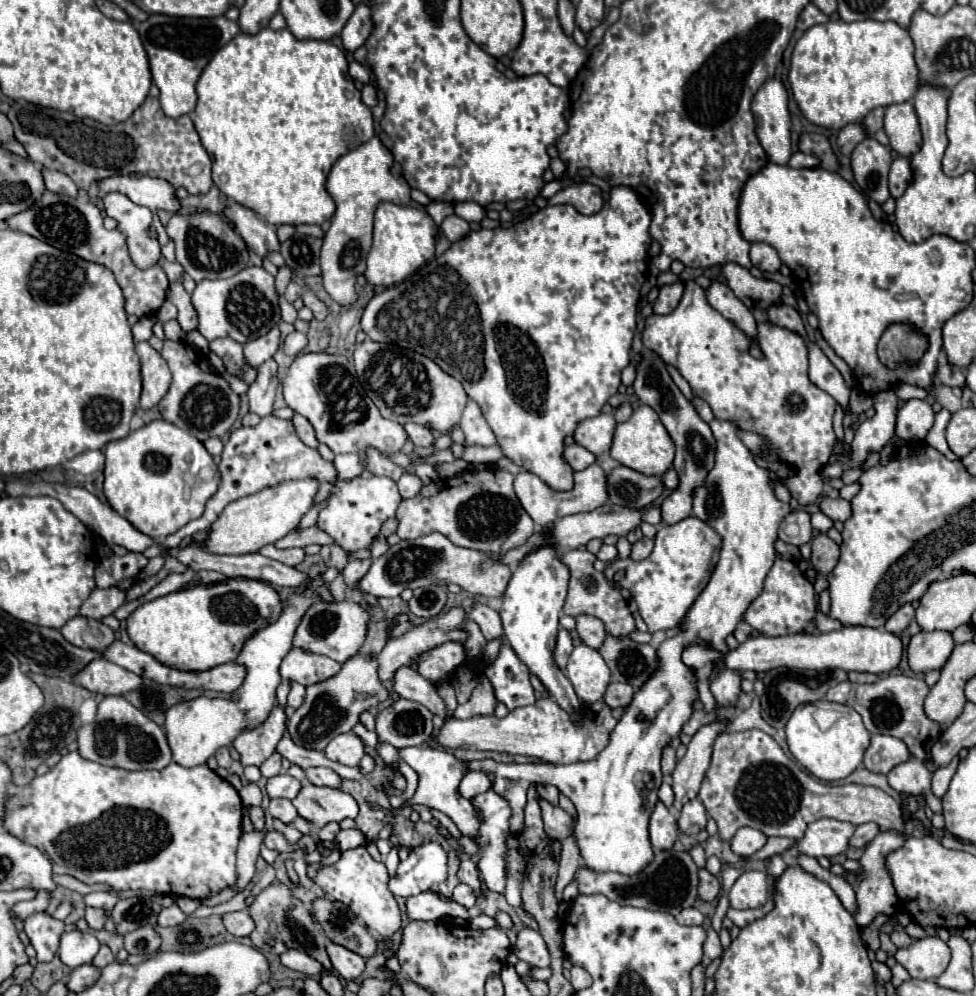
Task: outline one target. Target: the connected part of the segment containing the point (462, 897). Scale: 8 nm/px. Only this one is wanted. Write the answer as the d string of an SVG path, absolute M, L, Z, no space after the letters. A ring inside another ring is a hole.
M458 884L458 886L454 888L452 900L458 902L458 904L462 904L464 908L470 908L470 906L474 906L474 902L476 902L476 894L474 894L474 890L472 890L470 886Z

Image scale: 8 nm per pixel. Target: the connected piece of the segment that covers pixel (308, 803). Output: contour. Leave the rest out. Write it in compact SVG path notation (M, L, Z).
M304 784L292 804L296 806L298 814L310 820L316 828L322 828L328 822L356 818L358 814L358 804L350 794L328 786Z

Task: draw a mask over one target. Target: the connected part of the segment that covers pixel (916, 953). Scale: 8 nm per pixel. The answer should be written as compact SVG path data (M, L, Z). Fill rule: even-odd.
M938 936L912 940L908 948L898 948L896 962L902 964L912 978L936 980L950 962L950 948Z

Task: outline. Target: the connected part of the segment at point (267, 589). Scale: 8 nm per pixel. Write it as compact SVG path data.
M224 580L170 592L140 604L128 616L126 630L130 640L160 664L184 672L204 672L234 662L244 642L256 630L276 622L280 612L282 602L270 584L260 580Z

